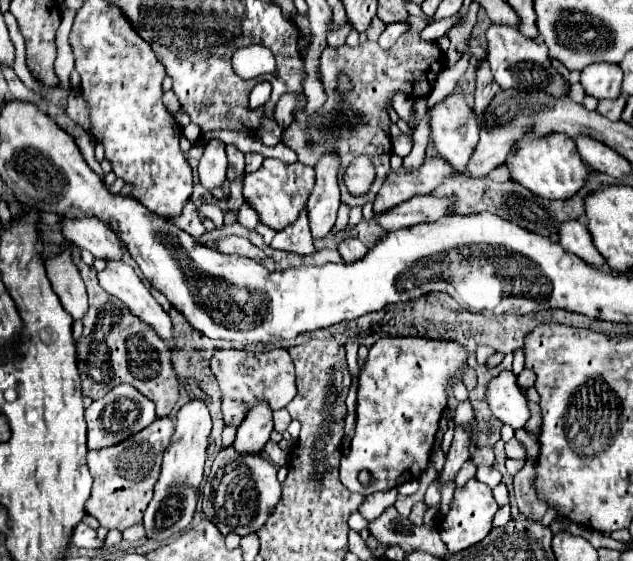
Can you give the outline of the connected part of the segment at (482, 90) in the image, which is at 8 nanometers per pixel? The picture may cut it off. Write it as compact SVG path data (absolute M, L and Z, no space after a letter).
M484 60L476 70L476 102L474 102L476 112L482 114L484 108L490 104L490 100L496 96L496 92L500 92L500 86L494 82L488 60Z

